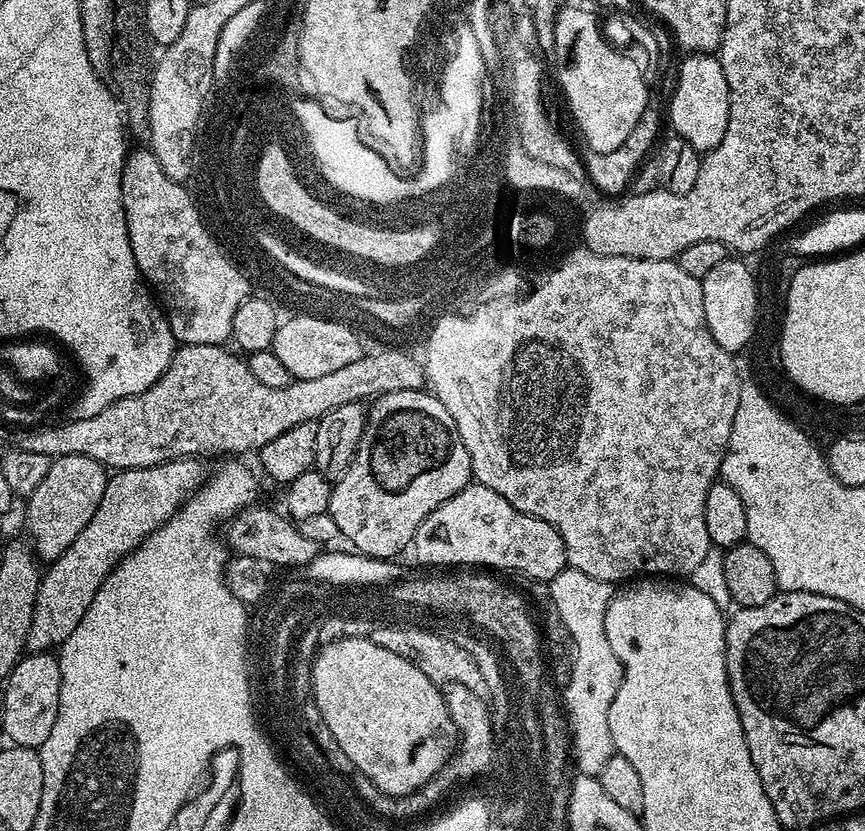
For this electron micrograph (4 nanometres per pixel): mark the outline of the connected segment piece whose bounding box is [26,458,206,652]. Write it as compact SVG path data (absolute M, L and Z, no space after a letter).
M181 458L149 468L126 468L109 475L102 502L98 502L98 510L94 510L94 518L82 526L82 534L78 534L78 538L74 538L74 542L70 542L70 546L66 546L60 557L51 561L41 575L34 614L30 618L28 652L59 649L66 638L74 634L112 567L123 556L129 556L155 528L168 521L204 483L206 471L200 464L203 463L196 458Z

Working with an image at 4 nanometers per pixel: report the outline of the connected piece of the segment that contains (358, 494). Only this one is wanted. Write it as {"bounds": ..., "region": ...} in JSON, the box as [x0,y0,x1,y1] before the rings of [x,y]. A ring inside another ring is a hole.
{"bounds":[327,388,472,560],"region":[[[403,388],[387,392],[371,401],[372,409],[366,412],[364,433],[360,443],[348,460],[346,474],[342,474],[332,485],[332,497],[327,512],[338,522],[338,530],[348,539],[356,552],[378,559],[391,560],[399,557],[404,547],[416,539],[418,526],[442,502],[454,498],[470,481],[472,459],[458,434],[450,410],[431,391]]]}

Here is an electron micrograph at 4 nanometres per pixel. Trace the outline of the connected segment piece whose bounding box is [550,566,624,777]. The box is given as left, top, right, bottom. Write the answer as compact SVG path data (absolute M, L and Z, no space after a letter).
M567 566L551 580L550 588L550 603L558 606L558 614L562 614L562 622L566 622L566 630L570 630L572 639L572 677L562 688L562 703L568 714L568 727L572 733L571 759L579 775L599 777L603 767L614 755L610 738L610 702L614 702L614 694L618 694L618 686L624 673L614 650L610 650L610 642L606 642L606 606L612 600L614 588L598 578L590 578L590 574L582 574L582 570Z

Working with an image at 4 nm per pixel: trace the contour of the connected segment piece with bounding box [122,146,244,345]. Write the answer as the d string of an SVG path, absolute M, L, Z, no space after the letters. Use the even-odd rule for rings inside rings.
M133 147L124 157L122 206L130 234L130 250L134 250L134 262L149 289L158 297L172 335L180 344L223 345L232 335L234 314L238 314L240 296L244 296L244 280L240 280L237 272L232 272L232 267L223 260L214 241L208 240L198 218L192 213L192 203L188 201L186 192L180 191L178 182L168 177L162 166L158 166L158 158L154 158L151 147Z

